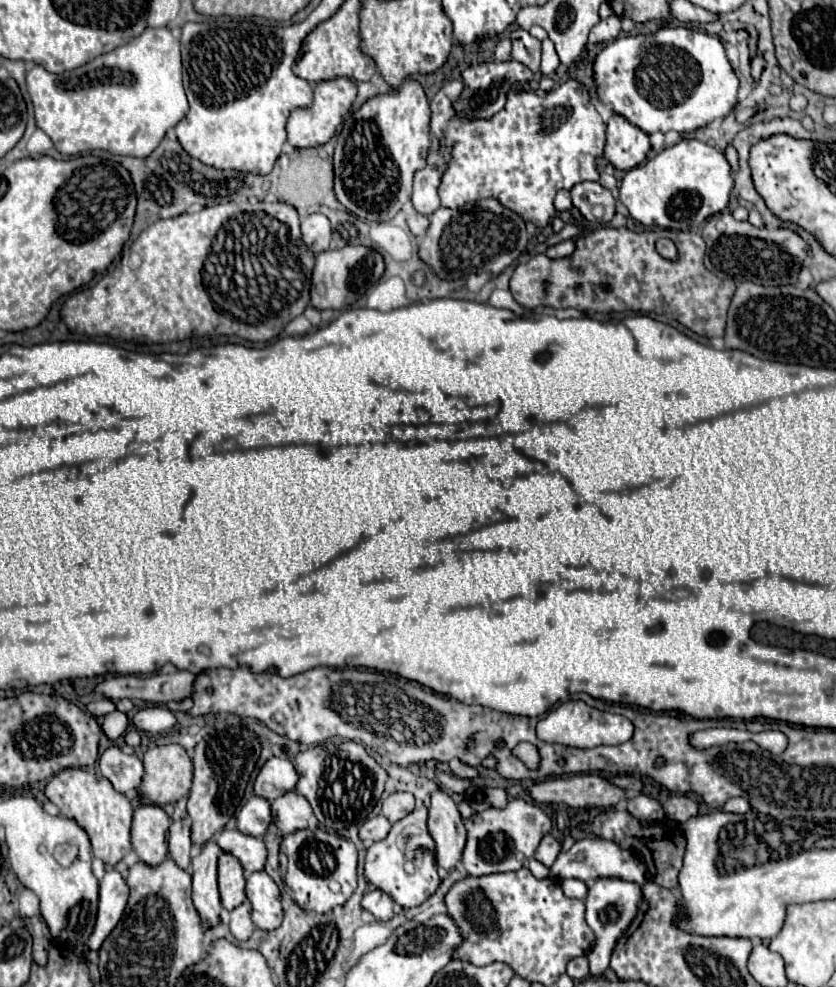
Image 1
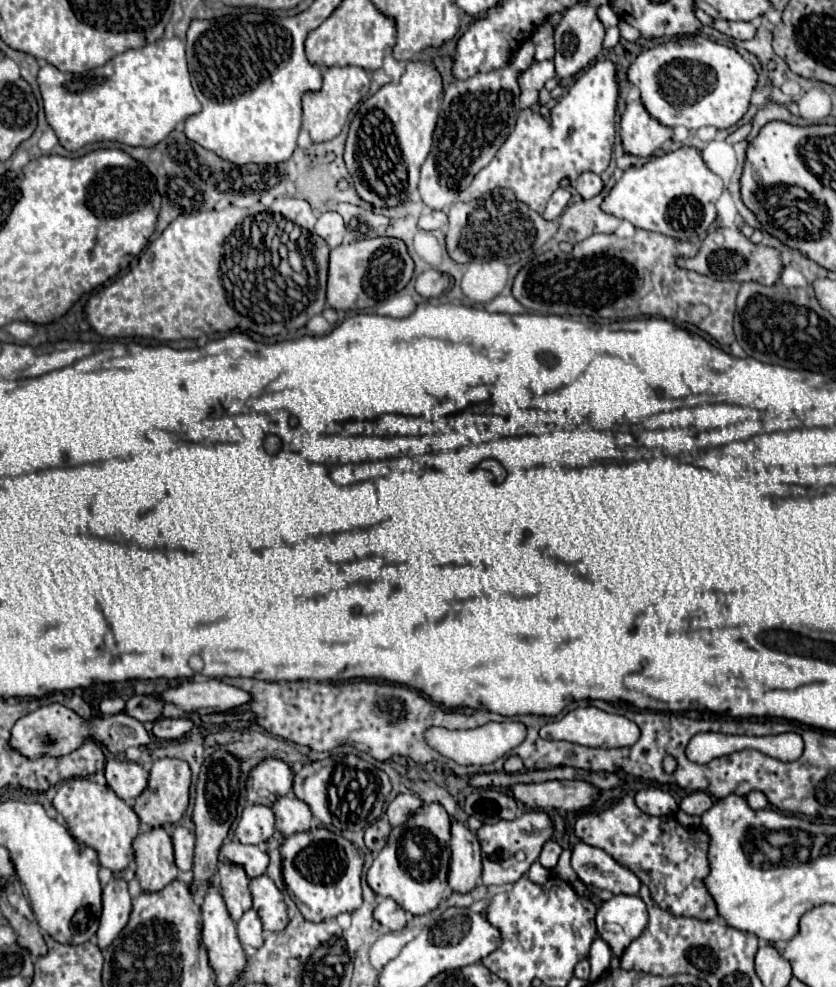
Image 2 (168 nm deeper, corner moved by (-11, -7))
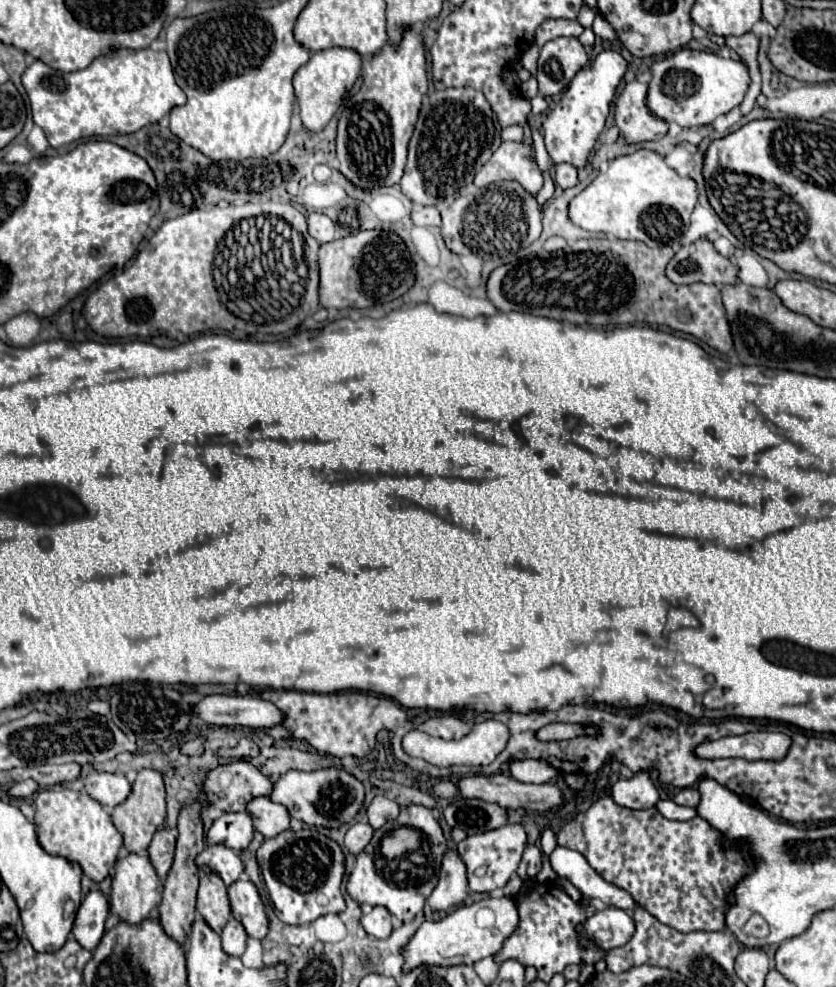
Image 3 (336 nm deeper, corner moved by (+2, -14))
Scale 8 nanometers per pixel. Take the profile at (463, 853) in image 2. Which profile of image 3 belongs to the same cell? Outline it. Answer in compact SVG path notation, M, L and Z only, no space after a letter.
M449 849L441 865L439 883L427 901L433 911L445 911L463 903L467 899L467 893L467 867L463 859L459 859L459 853L455 849Z

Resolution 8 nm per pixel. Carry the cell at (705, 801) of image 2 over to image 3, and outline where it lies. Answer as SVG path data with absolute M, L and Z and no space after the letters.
M687 787L687 789L681 789L675 799L675 803L683 805L683 807L697 807L699 805L699 791L695 787Z

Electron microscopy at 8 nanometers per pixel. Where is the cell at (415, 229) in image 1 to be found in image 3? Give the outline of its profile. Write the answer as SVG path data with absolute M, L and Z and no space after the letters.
M415 207L411 213L411 221L419 227L433 227L441 223L441 217L435 207Z

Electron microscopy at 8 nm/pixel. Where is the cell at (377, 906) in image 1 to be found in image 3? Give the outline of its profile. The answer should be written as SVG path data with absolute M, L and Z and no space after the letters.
M373 907L369 915L361 917L361 925L369 937L387 939L391 935L391 913L385 907Z

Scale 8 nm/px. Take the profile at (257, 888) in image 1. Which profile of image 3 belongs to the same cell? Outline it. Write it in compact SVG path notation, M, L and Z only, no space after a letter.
M239 879L229 885L229 899L231 913L245 927L247 935L253 939L265 939L269 931L269 919L265 915L265 905L257 893L257 887L247 879Z

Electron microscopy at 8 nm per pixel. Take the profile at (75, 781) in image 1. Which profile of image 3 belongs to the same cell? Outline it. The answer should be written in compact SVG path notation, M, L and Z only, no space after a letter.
M67 787L39 791L34 804L35 825L41 847L51 855L77 861L89 879L103 881L115 865L117 853L123 845L123 835L115 829L103 805L91 799L85 791L71 791Z

